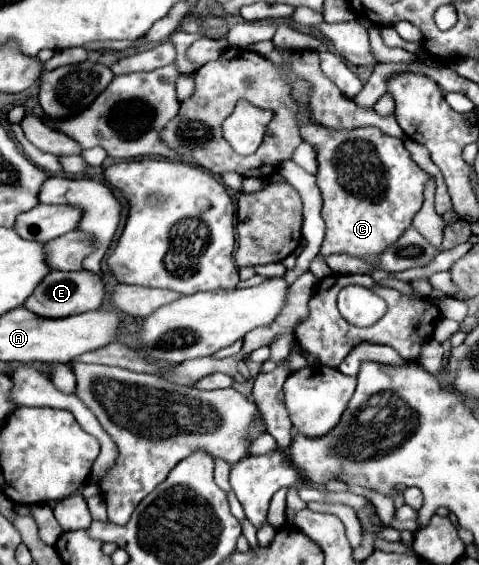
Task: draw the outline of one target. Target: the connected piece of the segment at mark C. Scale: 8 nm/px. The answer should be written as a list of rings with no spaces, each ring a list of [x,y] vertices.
[[[286,79],[286,83],[292,87],[292,97],[298,105],[300,137],[304,143],[310,143],[316,149],[316,159],[318,159],[316,183],[322,193],[322,219],[326,223],[326,237],[324,237],[318,257],[326,259],[328,255],[334,255],[334,253],[346,253],[346,255],[366,259],[366,263],[376,265],[380,251],[386,251],[392,243],[396,243],[396,239],[400,239],[400,235],[412,225],[414,215],[422,207],[424,187],[430,175],[412,161],[402,139],[384,135],[378,127],[332,131],[332,129],[320,127],[320,123],[312,123],[312,119],[308,119],[306,115],[306,105],[308,105],[308,95],[310,95],[308,83],[304,83],[304,79]]]

